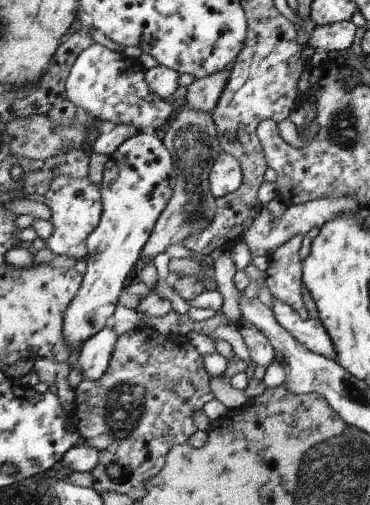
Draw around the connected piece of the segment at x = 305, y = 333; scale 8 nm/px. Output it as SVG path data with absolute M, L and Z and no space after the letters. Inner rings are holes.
M273 297L273 314L278 323L312 353L331 357L337 362L337 351L329 333L318 319L302 319L292 306Z

